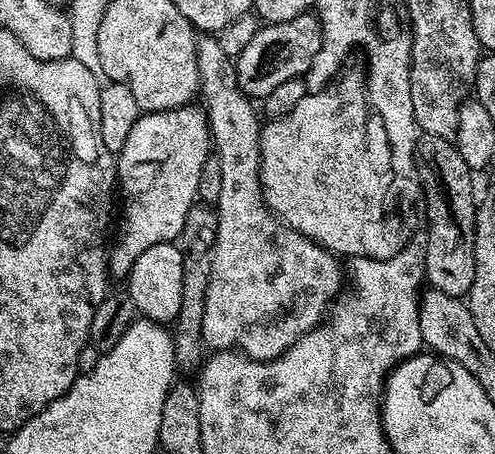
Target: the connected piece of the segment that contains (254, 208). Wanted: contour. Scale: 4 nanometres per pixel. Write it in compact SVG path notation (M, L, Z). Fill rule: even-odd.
M217 35L198 36L196 68L200 96L206 99L204 111L210 121L212 148L220 158L221 175L220 198L216 205L218 229L208 278L208 294L204 298L202 342L214 352L235 351L253 360L275 360L326 319L344 288L344 264L327 248L321 248L304 234L292 230L267 206L260 182L262 124L254 109L255 101L246 96L240 86L235 57L220 47Z

